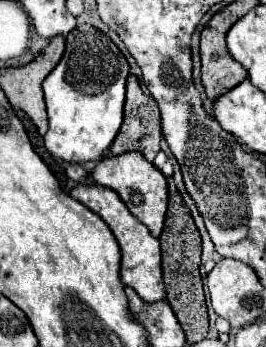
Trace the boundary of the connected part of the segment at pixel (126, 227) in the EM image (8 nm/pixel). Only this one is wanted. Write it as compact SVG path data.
M77 185L71 189L69 193L73 199L81 201L85 207L89 207L93 213L97 213L113 231L119 247L121 247L121 281L127 287L133 287L137 291L137 295L143 301L155 303L155 301L163 301L165 299L165 285L163 285L163 277L161 277L161 249L159 249L159 239L151 235L151 231L141 225L125 207L125 203L119 199L117 193L113 193L107 187L101 185Z

